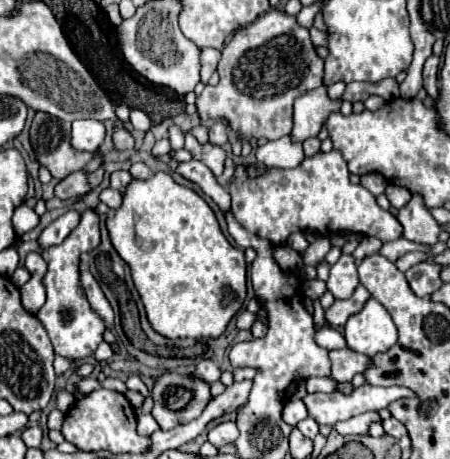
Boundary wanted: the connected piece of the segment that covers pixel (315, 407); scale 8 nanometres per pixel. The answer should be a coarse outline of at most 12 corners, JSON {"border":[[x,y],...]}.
{"border":[[361,385],[351,395],[305,395],[309,415],[317,423],[381,411],[415,391]]}

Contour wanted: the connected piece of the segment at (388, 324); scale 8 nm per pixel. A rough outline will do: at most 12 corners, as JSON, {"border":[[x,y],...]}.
{"border":[[373,297],[345,323],[347,347],[369,357],[397,343],[391,315]]}

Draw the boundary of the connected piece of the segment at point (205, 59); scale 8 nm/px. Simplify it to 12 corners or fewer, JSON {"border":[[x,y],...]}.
{"border":[[201,51],[201,81],[207,85],[217,69],[221,51]]}

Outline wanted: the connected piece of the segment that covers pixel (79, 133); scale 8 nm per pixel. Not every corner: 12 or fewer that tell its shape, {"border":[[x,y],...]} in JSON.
{"border":[[73,121],[71,145],[95,153],[105,141],[105,123]]}

